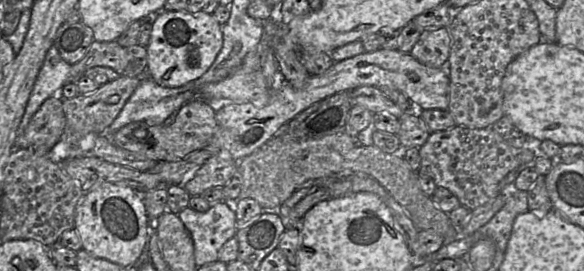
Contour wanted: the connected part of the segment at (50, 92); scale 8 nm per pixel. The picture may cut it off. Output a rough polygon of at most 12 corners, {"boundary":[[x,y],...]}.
{"boundary":[[53,45],[37,75],[17,136],[43,102],[75,82]]}

